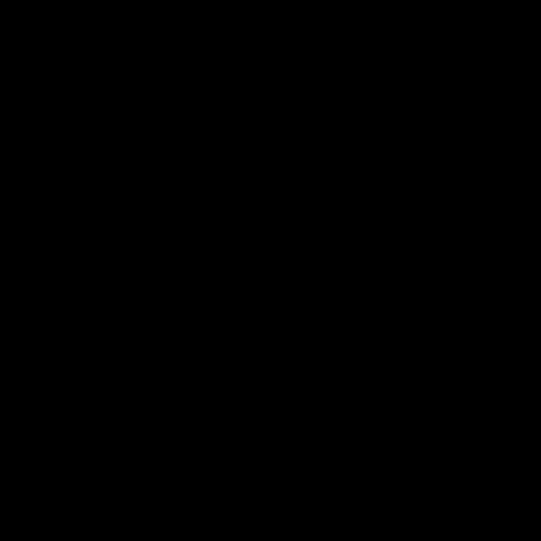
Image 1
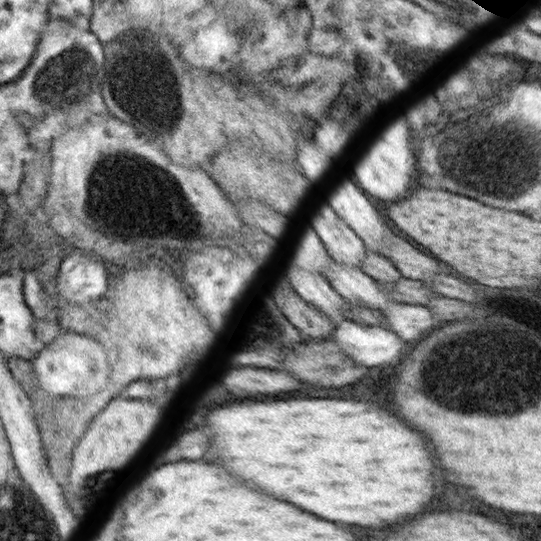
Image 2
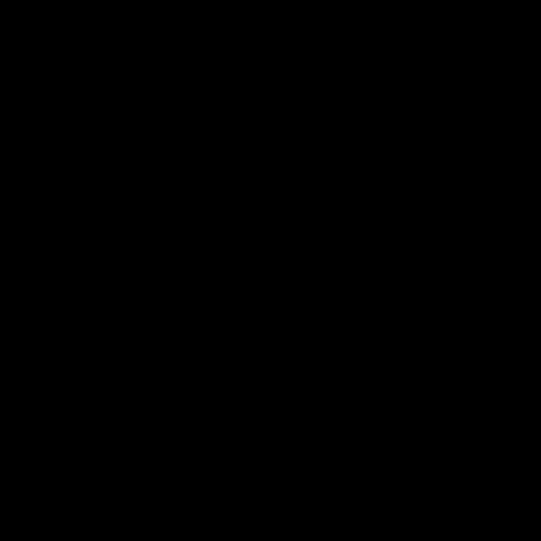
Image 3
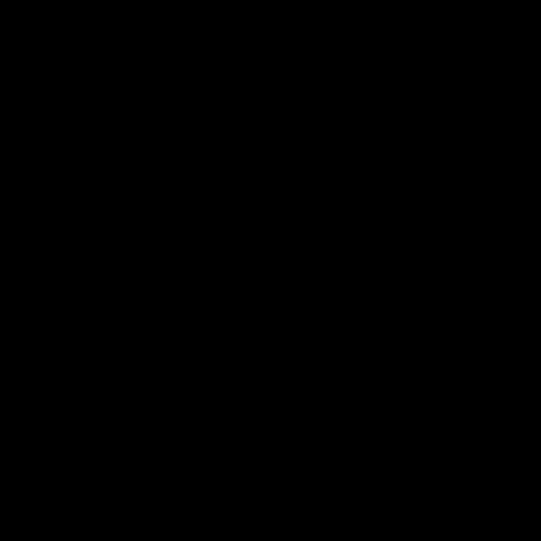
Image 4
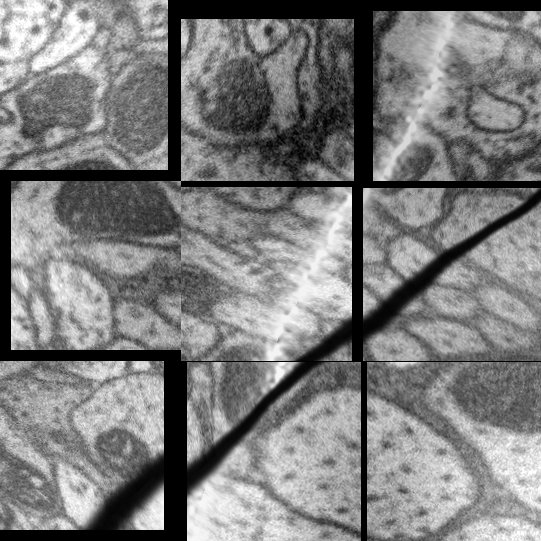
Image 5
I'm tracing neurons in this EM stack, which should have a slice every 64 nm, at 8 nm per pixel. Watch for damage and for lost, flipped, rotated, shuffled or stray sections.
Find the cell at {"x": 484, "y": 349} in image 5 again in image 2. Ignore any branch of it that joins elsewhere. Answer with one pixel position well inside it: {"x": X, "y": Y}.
{"x": 409, "y": 321}

